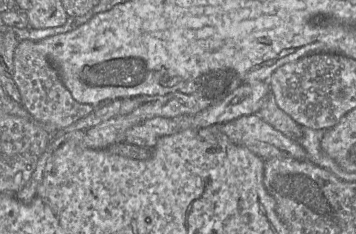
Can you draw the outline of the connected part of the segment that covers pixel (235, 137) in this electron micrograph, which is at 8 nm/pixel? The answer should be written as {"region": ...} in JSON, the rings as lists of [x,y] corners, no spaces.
{"region":[[[258,114],[244,115],[226,123],[202,127],[197,132],[203,139],[213,139],[215,135],[223,134],[264,160],[271,158],[308,160],[307,152],[299,142],[273,128]]]}

